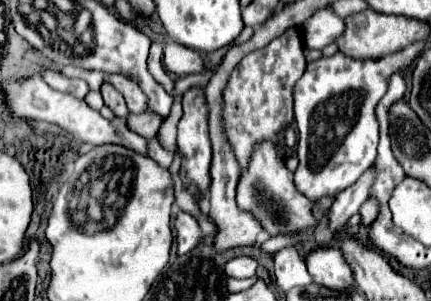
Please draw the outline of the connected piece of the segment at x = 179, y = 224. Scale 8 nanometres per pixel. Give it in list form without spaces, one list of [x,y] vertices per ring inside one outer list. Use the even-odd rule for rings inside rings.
[[[176,211],[172,225],[176,229],[176,253],[178,255],[192,251],[192,247],[196,247],[204,237],[198,221],[186,211]]]

